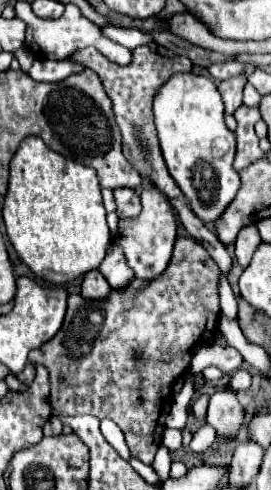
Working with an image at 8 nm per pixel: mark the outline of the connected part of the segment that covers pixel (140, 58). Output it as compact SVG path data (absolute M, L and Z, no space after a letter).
M148 43L148 45L140 45L132 51L132 61L128 65L116 65L114 61L110 61L108 57L104 57L96 47L84 47L80 51L76 51L74 55L68 57L68 61L78 63L78 65L86 65L90 69L94 69L104 85L106 95L112 101L112 111L116 117L116 125L122 133L122 147L126 157L130 159L132 167L140 173L142 179L150 181L152 185L156 185L160 191L164 191L168 195L170 201L174 201L174 209L182 221L182 225L186 227L186 231L198 239L206 251L210 253L210 257L218 263L220 271L230 271L232 267L232 259L226 253L224 245L218 241L218 237L196 217L196 213L190 209L184 193L180 191L180 187L174 183L174 179L168 175L162 151L160 151L160 143L158 143L158 135L156 135L156 125L154 125L154 113L152 113L152 97L156 93L156 89L170 79L170 75L178 73L178 71L190 71L192 63L186 55L166 56L162 55L160 47L156 43Z

